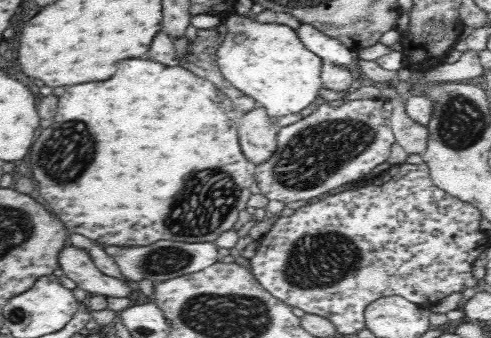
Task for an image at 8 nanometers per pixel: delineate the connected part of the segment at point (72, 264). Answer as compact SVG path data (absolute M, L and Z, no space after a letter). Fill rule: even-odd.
M75 246L63 247L58 254L60 268L67 278L76 282L76 286L93 294L105 297L128 297L131 294L130 283L103 274L91 259L89 252Z

